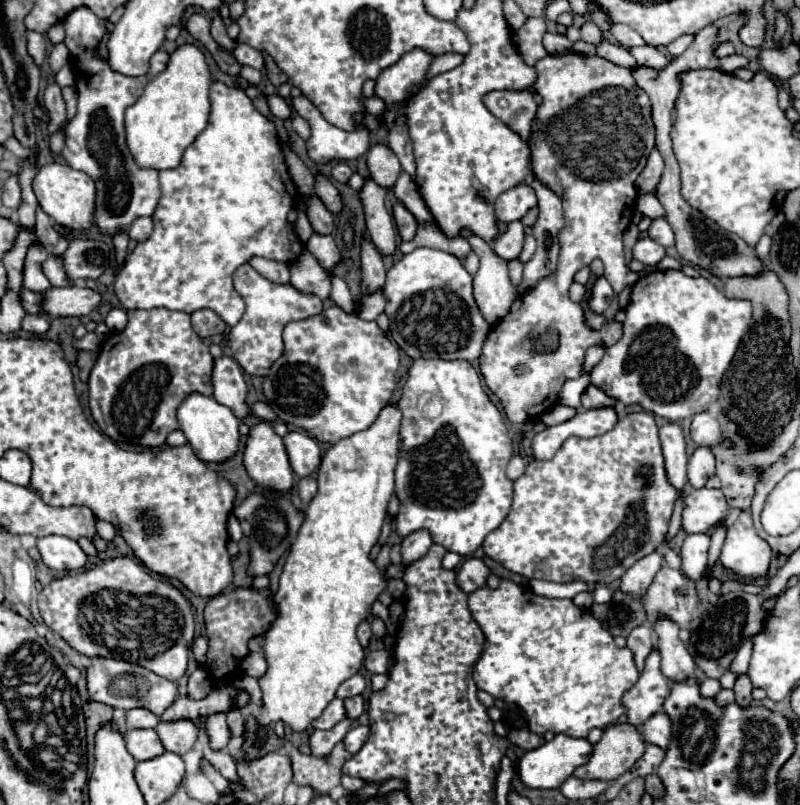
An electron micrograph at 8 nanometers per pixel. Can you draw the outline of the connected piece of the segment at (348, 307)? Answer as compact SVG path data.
M331 275L331 295L329 295L333 301L335 301L335 305L339 305L341 309L345 309L345 311L355 311L355 301L353 301L353 297L351 297L351 293L349 293L349 287L347 287L347 283L343 281L343 279L339 279L339 277L335 277L335 275Z

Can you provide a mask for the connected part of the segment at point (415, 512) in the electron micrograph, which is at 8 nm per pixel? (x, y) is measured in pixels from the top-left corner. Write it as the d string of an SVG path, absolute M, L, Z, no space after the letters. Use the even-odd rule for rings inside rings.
M415 359L397 405L403 411L399 463L395 469L395 495L401 503L395 519L397 533L407 537L417 529L427 529L433 541L447 551L471 555L505 521L513 501L513 481L505 475L507 463L513 457L513 445L501 411L485 393L481 377L469 361L443 359Z

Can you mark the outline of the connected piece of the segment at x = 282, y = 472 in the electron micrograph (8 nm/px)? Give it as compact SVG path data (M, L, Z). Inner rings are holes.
M269 423L251 427L243 463L249 477L265 491L289 493L295 487L295 473L289 465L283 439L275 435Z

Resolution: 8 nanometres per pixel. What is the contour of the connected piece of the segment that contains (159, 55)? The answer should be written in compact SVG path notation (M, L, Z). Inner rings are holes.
M157 51L149 61L149 75L155 77L157 73L161 73L165 69L165 65L167 65L167 59L169 59L169 55L165 51Z

